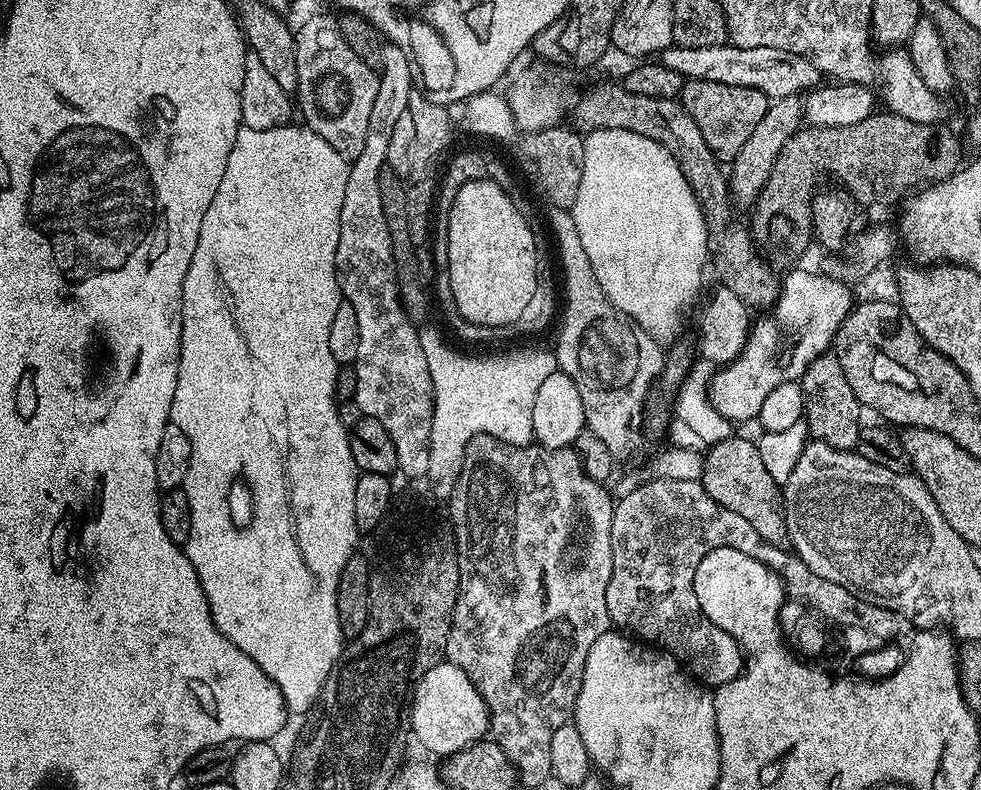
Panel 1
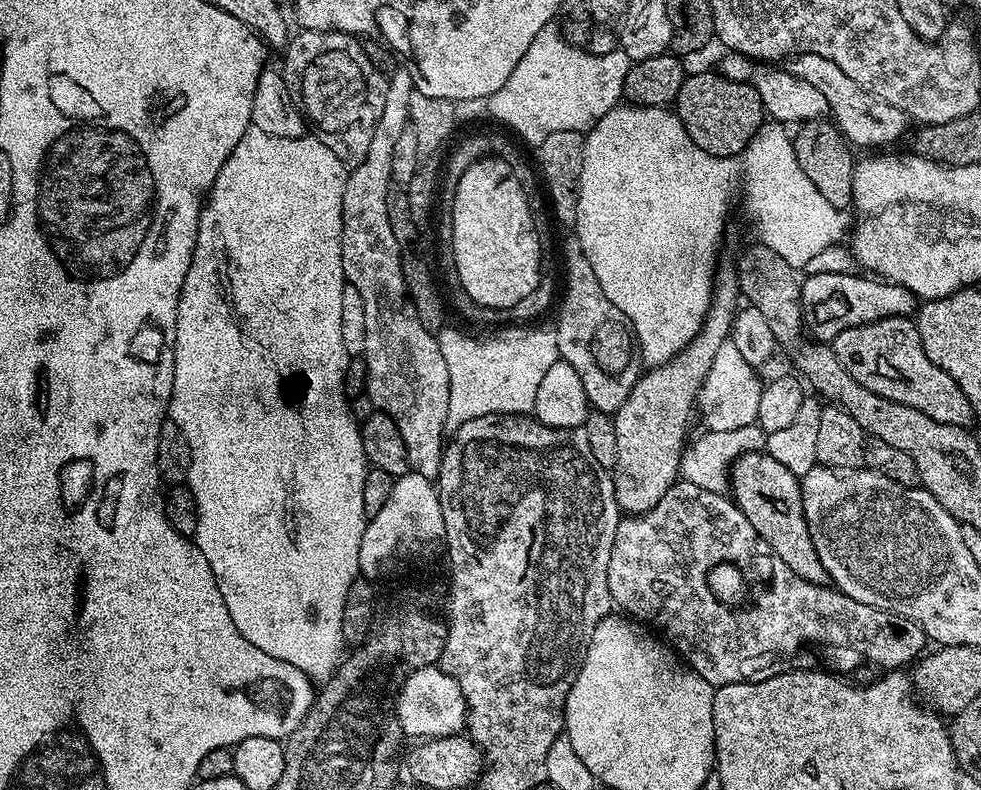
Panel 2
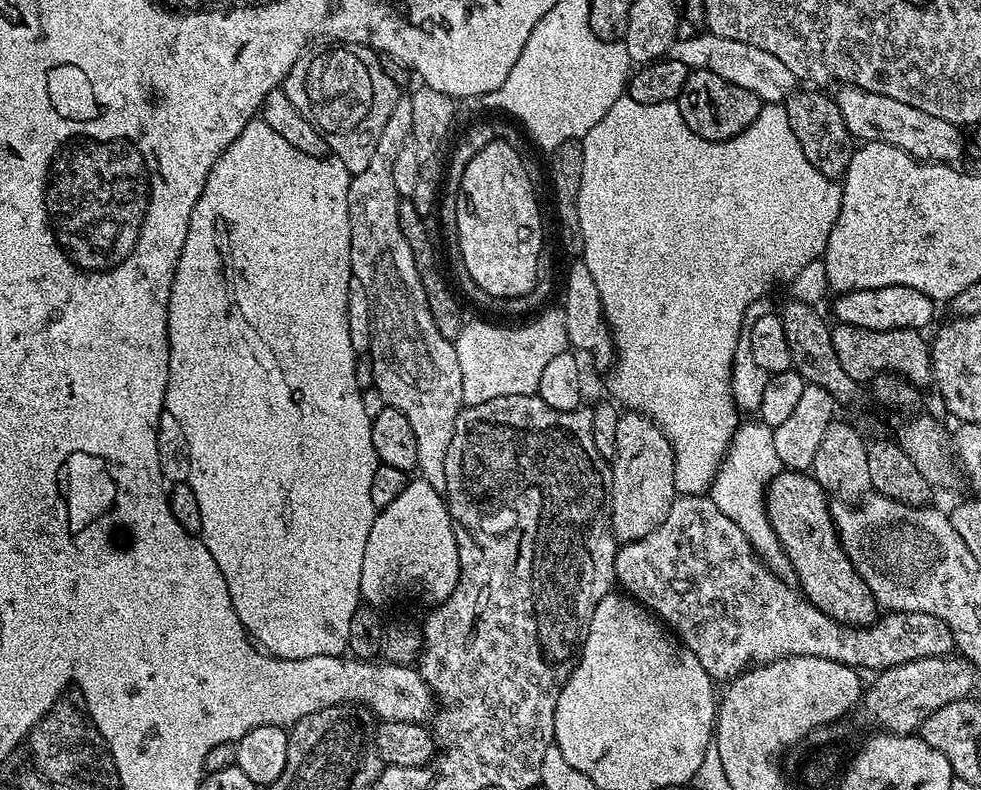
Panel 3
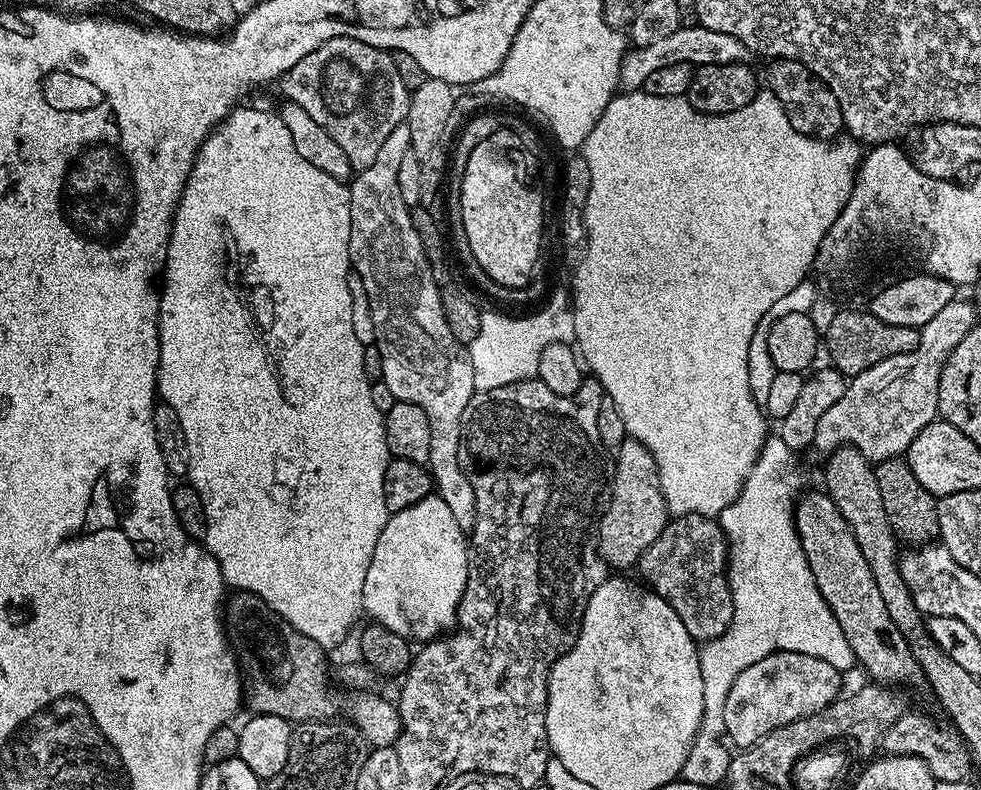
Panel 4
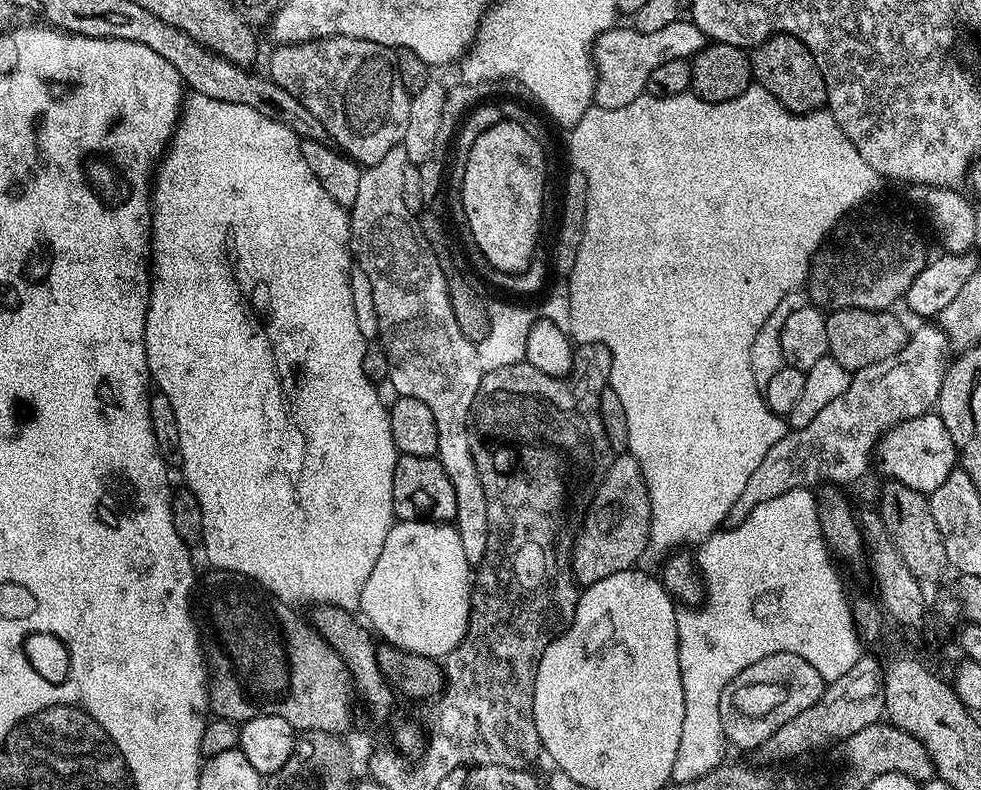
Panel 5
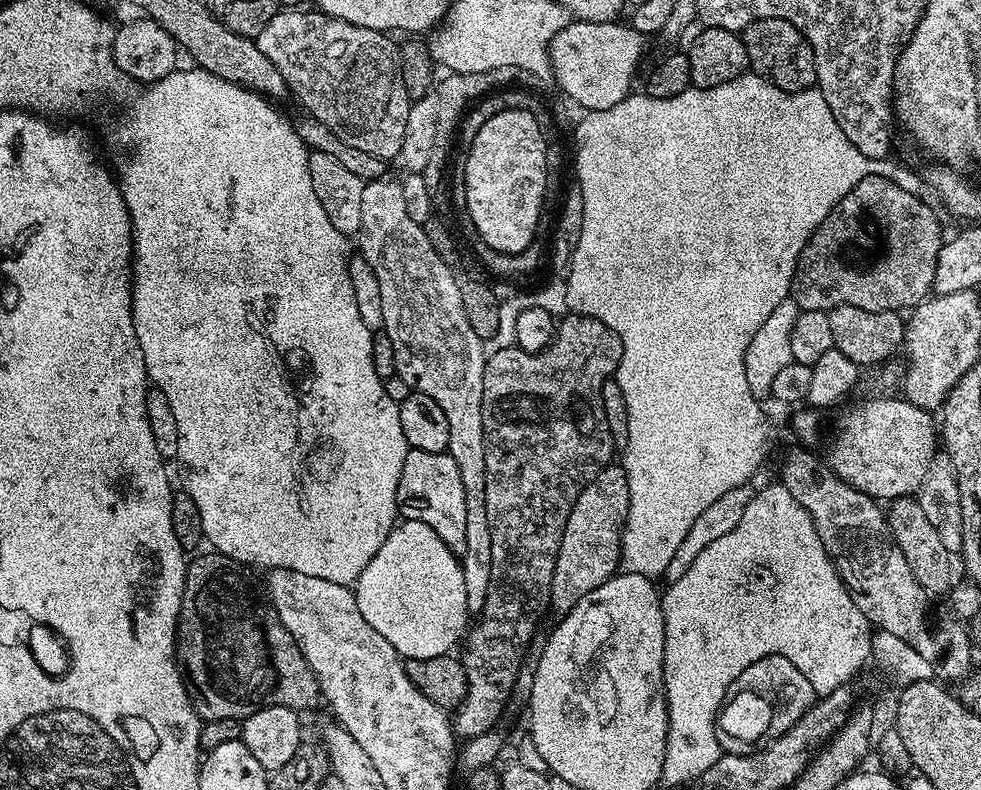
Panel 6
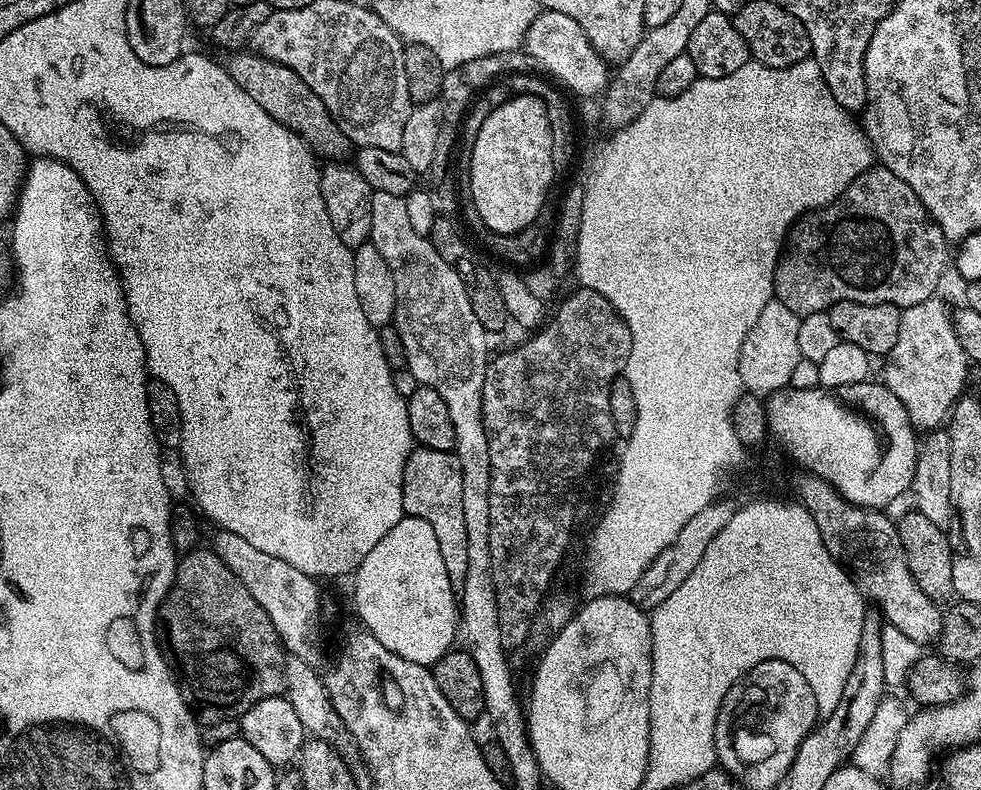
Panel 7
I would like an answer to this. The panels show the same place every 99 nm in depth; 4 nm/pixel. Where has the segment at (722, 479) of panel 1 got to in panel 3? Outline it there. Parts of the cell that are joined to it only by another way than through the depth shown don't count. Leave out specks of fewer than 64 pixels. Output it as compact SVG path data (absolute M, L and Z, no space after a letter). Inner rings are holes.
M782 470L768 483L768 491L764 493L764 505L770 518L770 526L778 538L780 549L784 552L787 567L789 569L792 567L797 580L795 583L804 599L818 610L822 610L822 614L834 618L838 624L871 625L878 616L876 599L870 594L866 582L862 582L850 558L844 553L836 533L836 523L832 520L830 496L824 491L824 487L808 472Z

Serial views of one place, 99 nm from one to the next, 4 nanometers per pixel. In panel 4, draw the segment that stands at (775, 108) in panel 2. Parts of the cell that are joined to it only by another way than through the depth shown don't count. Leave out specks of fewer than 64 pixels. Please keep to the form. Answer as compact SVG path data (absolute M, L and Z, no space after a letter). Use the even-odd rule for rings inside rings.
M699 22L685 23L674 34L661 38L659 42L650 42L645 48L633 47L625 51L624 61L620 67L620 85L624 90L643 89L646 78L662 66L674 66L674 62L686 62L693 66L701 64L742 64L749 59L748 48L731 34L721 34L719 30L704 28Z

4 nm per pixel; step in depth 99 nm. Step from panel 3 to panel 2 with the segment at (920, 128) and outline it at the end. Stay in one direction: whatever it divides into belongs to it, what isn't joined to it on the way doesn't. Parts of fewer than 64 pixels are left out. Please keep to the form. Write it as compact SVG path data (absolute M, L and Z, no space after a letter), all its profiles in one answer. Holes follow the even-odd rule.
M802 52L787 61L786 70L794 78L810 82L810 86L821 92L822 98L826 98L828 103L831 119L849 145L857 149L860 147L868 148L864 150L880 150L883 149L880 148L883 144L892 144L904 135L909 135L910 117L905 112L898 110L898 106L890 106L890 102L870 94L870 90L862 90L862 86L858 86L854 78L846 78L846 74L842 74L842 70L838 70L838 66L830 62L830 58L822 58L822 54Z

